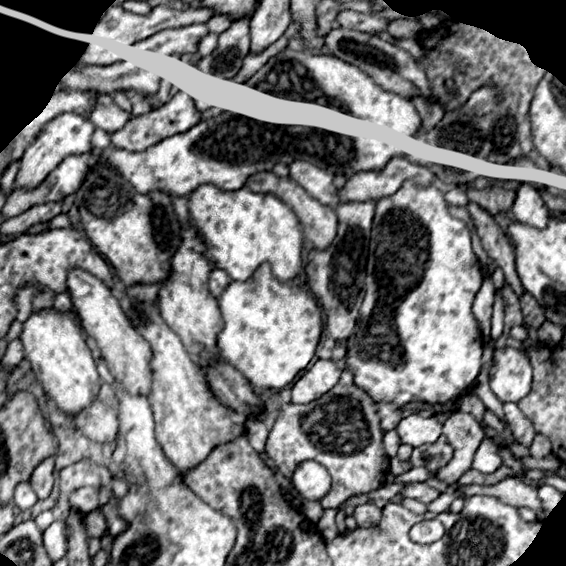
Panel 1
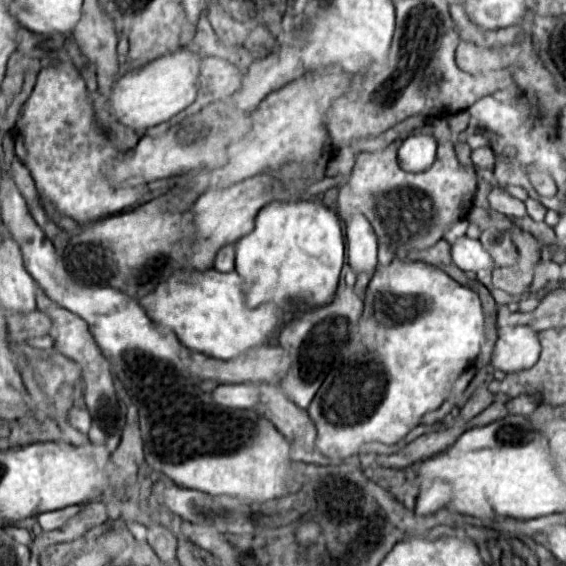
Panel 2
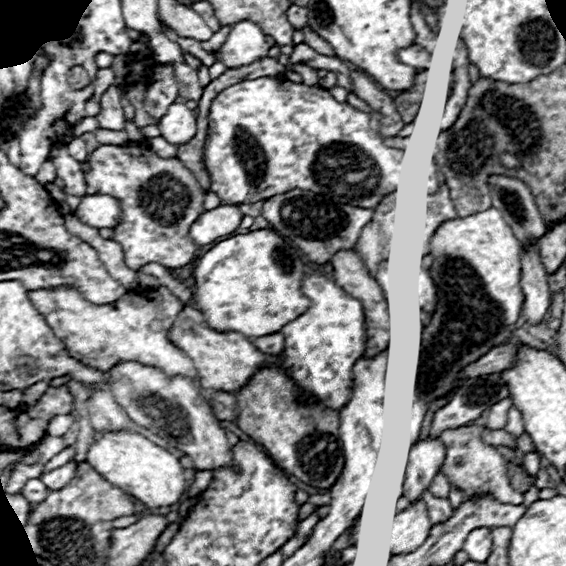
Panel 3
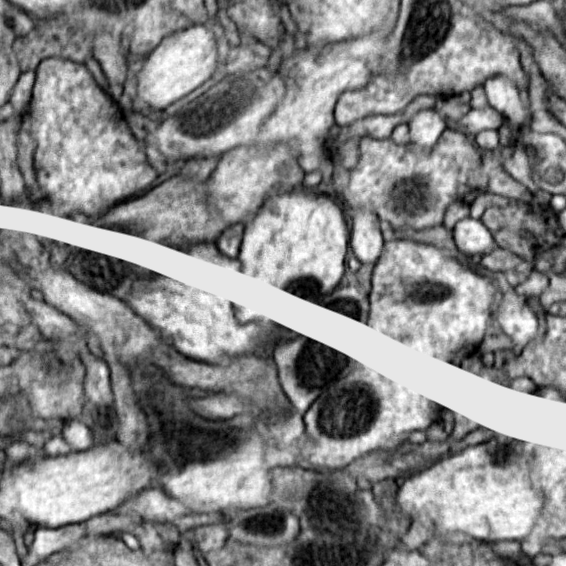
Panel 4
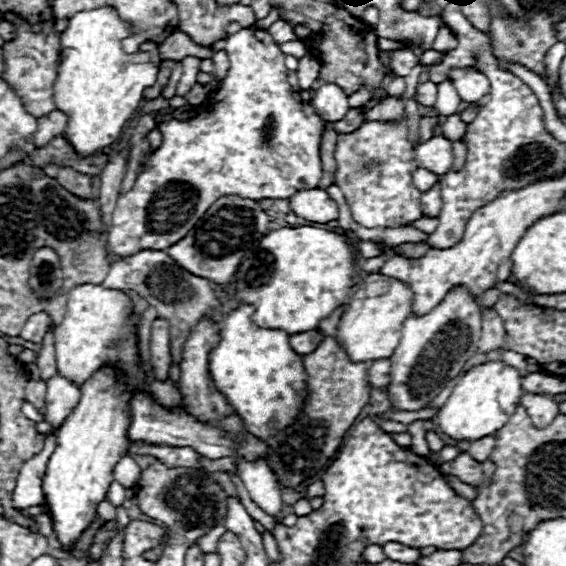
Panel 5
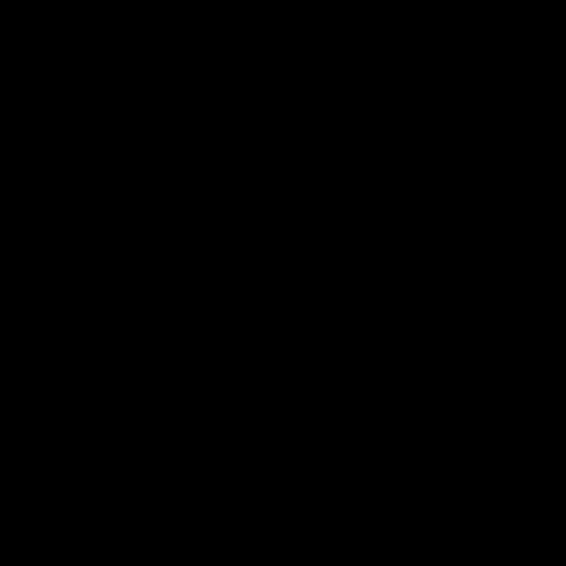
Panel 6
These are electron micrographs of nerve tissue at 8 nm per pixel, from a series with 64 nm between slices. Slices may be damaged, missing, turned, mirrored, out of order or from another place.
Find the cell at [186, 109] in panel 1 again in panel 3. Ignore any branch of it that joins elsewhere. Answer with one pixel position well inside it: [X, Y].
[424, 463]

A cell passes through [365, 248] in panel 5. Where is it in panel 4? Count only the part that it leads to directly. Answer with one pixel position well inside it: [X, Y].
[315, 78]

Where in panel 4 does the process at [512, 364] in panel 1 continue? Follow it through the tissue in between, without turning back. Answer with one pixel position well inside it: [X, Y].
[516, 317]

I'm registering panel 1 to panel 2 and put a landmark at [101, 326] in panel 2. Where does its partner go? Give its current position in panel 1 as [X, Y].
[157, 156]

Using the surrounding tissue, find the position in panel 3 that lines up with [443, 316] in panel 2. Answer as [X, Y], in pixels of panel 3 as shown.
[245, 122]

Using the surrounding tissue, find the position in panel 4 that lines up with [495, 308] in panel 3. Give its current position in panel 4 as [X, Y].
[178, 466]

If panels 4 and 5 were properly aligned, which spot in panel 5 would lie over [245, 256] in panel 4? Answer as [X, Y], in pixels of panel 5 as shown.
[292, 326]

